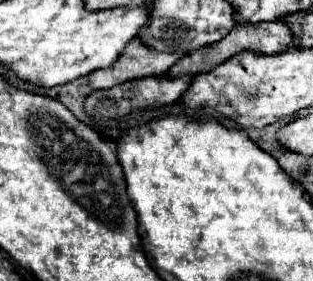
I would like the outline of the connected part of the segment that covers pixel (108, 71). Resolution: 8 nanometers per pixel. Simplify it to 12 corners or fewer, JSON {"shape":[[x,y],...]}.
{"shape":[[134,37],[110,67],[88,75],[92,89],[164,75],[180,57]]}

